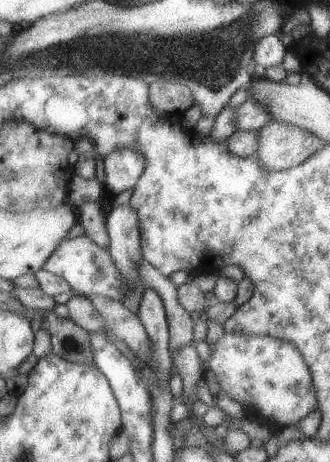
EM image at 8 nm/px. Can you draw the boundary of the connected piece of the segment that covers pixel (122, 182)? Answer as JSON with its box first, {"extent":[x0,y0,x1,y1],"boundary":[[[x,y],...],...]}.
{"extent":[103,149,144,195],"boundary":[[[116,149],[103,158],[105,165],[105,187],[107,191],[119,195],[134,188],[144,171],[144,155],[134,149]]]}

